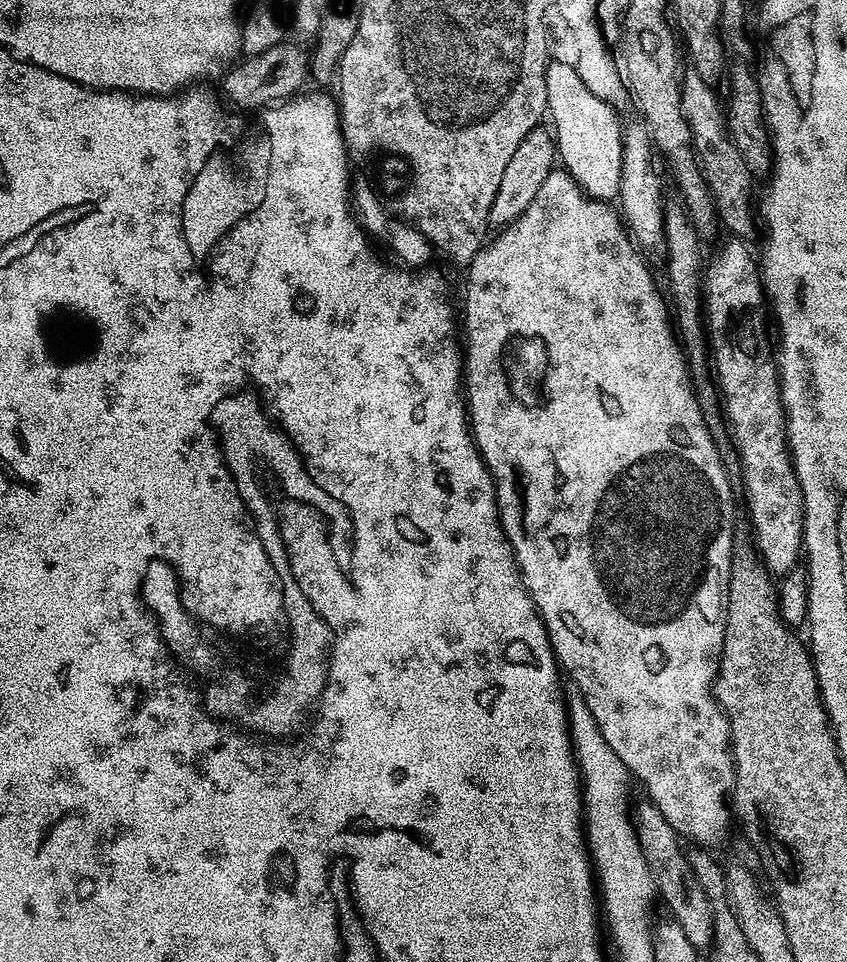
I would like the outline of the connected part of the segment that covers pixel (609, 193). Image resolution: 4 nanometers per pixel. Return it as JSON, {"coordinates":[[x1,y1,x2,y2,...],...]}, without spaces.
{"coordinates":[[573,63,564,68,564,80,552,80,552,88,546,88,546,94,547,113,554,122,552,130,563,169,588,196,605,202,615,199,621,184,624,133,617,109,586,89]]}

